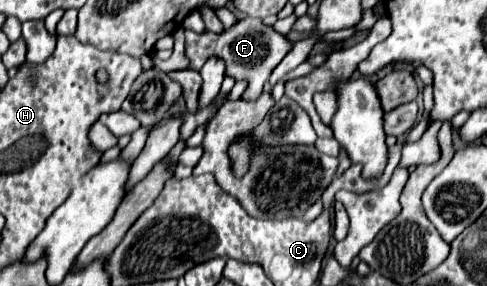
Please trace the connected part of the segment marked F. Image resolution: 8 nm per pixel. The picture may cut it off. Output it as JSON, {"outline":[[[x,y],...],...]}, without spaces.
{"outline":[[[252,17],[236,21],[230,29],[224,29],[222,33],[205,31],[197,34],[186,29],[186,57],[190,61],[190,67],[198,71],[206,59],[211,56],[220,57],[226,63],[228,77],[232,77],[234,81],[248,81],[248,87],[242,93],[242,99],[246,101],[254,101],[256,97],[260,97],[262,87],[268,81],[270,73],[284,59],[288,49],[292,49],[292,45],[294,43],[286,35],[278,33],[274,27],[264,25],[260,19],[252,19]]]}

